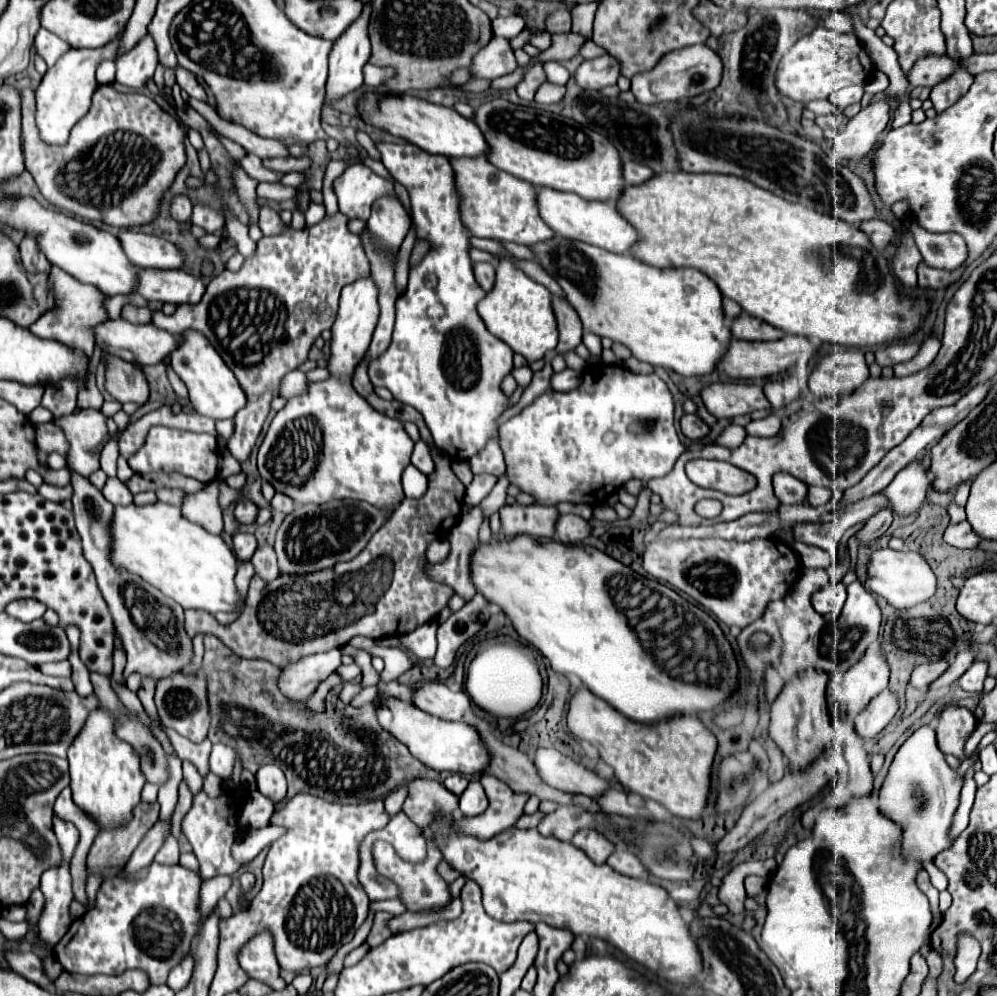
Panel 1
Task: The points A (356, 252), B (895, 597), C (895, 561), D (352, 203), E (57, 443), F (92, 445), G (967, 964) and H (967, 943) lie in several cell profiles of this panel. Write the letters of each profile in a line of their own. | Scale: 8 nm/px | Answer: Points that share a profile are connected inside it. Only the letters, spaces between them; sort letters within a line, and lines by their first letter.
A
B C
D
E
F
G H

